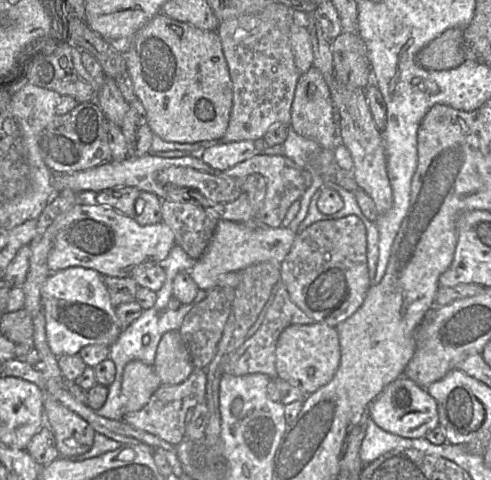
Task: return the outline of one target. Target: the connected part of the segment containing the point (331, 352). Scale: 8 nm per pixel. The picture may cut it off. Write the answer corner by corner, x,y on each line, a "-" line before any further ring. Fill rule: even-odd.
323,323
290,325
276,344
276,378
299,388
306,396
331,381
341,359
338,330

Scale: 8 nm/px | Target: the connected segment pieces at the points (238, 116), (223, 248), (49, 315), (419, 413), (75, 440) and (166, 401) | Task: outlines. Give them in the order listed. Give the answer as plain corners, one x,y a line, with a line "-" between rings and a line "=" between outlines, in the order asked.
272,1
258,13
243,14
220,22
217,33
233,84
230,120
221,139
191,143
204,143
206,148
216,143
262,141
274,125
290,126
291,107
300,78
290,44
290,29
297,19
300,16
293,8
280,1
=
219,220
212,238
195,265
189,271
200,290
208,291
217,286
218,279
229,272
240,272
260,262
273,262
280,266
289,253
296,233
287,228
270,228
256,222
=
74,266
50,273
44,282
41,302
45,332
49,347
57,357
78,354
88,345
111,346
117,340
122,329
103,277
95,270
=
401,376
385,387
369,405
367,414
374,423
392,434
405,438
423,438
439,426
438,407
435,399
411,379
=
44,393
44,424
47,425
55,438
56,448
60,457
73,458
86,453
93,445
96,431
81,416
57,402
49,393
=
194,368
188,379
180,384
161,384
142,409
125,414
122,420
136,429
155,435
168,444
176,446
185,437
187,411
206,401
206,384
206,370

